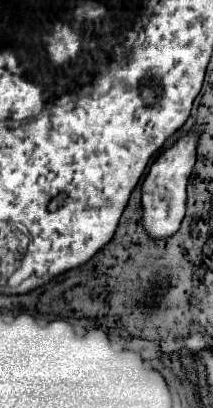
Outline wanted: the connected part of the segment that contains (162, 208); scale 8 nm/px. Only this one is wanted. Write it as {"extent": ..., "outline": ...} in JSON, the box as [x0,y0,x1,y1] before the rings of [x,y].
{"extent":[141,131,197,241],"outline":[[[191,131],[189,135],[181,137],[171,149],[157,157],[151,165],[143,185],[141,185],[141,207],[143,207],[143,227],[153,237],[153,241],[173,237],[179,231],[179,225],[185,217],[185,187],[195,165],[195,145],[197,135]]]}

